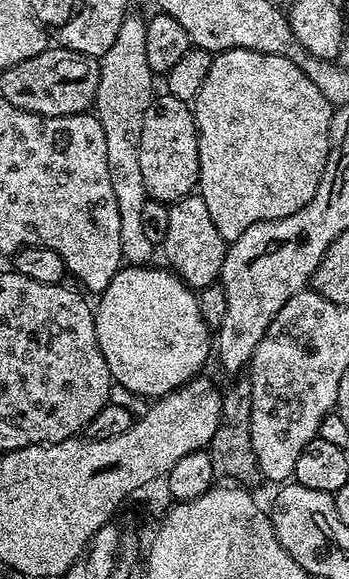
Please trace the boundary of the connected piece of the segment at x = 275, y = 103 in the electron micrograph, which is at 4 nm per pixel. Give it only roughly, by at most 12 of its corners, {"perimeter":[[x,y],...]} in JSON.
{"perimeter":[[218,53],[193,102],[223,240],[317,194],[333,106],[296,64]]}

